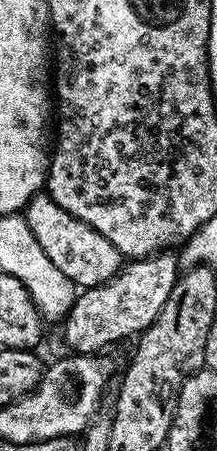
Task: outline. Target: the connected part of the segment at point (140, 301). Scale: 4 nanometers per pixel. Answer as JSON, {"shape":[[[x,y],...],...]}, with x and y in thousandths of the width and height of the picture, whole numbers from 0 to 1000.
{"shape":[[[756,554],[710,568],[608,574],[571,583],[548,610],[442,639],[387,639],[346,659],[346,676],[286,716],[290,745],[332,783],[456,785],[470,772],[664,736],[742,696],[742,678],[825,623],[834,585],[811,561]]]}

